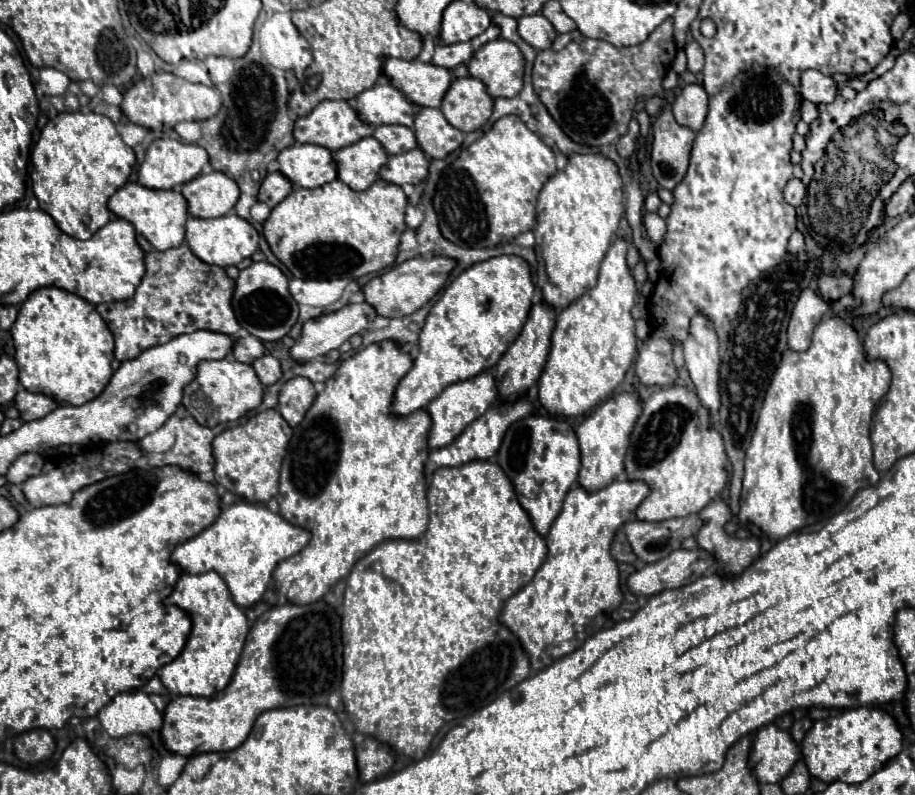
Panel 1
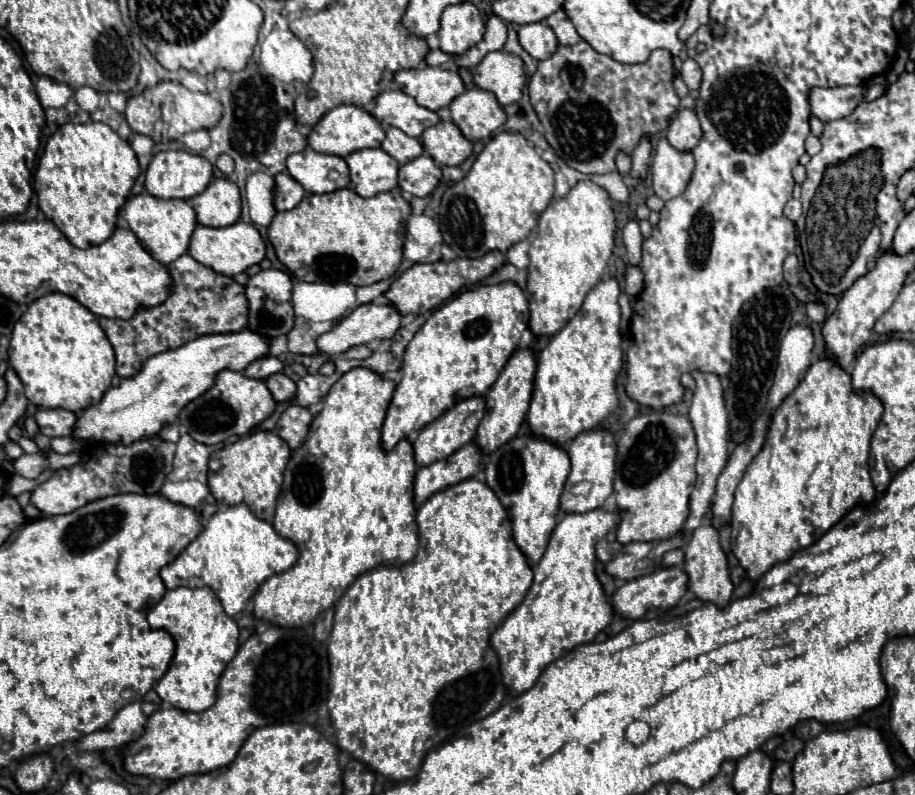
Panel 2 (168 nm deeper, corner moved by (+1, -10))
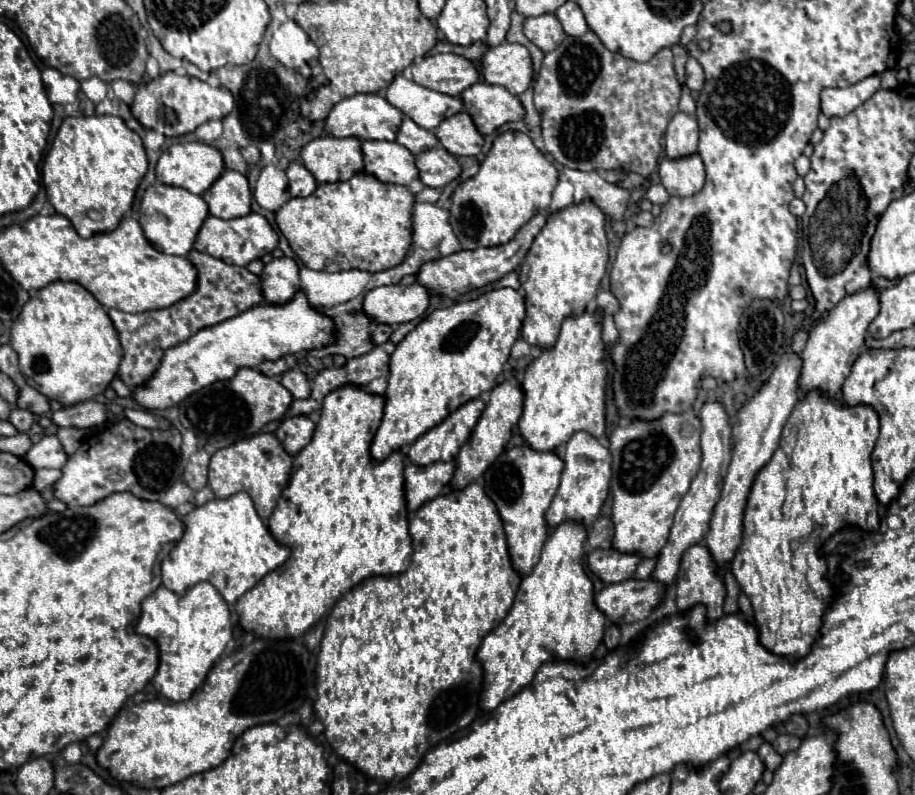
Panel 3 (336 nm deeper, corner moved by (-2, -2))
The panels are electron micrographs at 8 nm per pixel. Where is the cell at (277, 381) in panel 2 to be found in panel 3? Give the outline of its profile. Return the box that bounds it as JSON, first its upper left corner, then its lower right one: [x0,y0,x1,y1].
[280,369,310,399]

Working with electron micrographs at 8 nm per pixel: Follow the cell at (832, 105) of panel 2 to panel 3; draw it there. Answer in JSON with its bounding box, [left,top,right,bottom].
[822,75,880,117]

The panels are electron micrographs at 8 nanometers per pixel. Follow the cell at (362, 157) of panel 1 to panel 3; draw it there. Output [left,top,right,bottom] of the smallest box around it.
[362,141,418,185]

